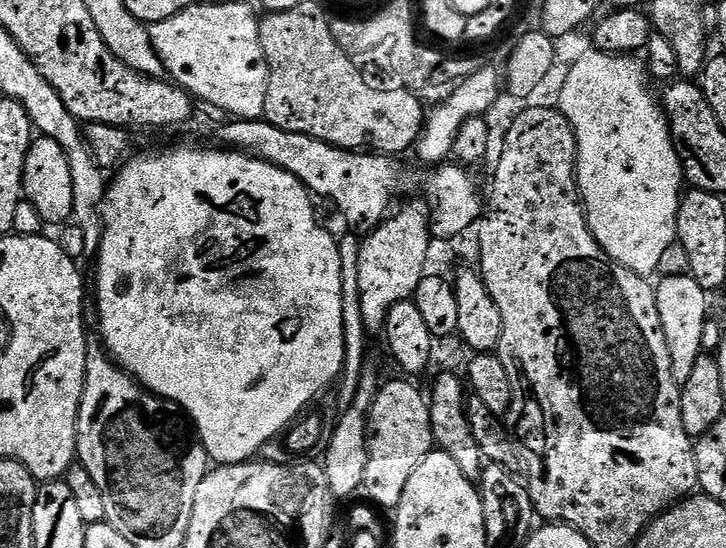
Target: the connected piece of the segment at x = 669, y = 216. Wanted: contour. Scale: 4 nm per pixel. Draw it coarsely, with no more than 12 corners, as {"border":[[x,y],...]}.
{"border":[[589,50],[558,107],[594,238],[659,273],[686,188],[643,59]]}

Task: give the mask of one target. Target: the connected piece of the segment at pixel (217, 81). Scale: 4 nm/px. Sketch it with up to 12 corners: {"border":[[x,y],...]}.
{"border":[[244,2],[149,25],[194,98],[261,119],[269,68]]}

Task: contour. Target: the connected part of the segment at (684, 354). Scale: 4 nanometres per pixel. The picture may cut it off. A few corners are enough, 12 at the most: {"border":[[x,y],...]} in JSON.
{"border":[[691,274],[655,285],[674,382],[704,352],[710,296]]}

